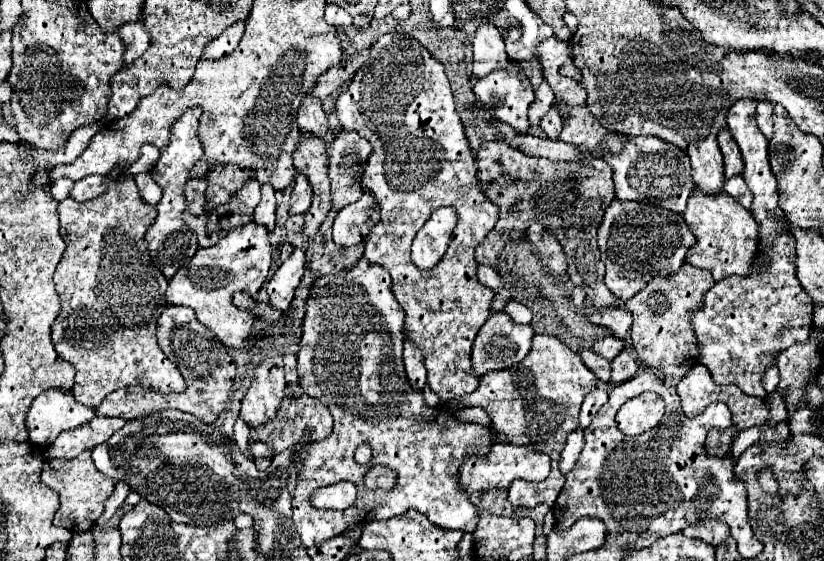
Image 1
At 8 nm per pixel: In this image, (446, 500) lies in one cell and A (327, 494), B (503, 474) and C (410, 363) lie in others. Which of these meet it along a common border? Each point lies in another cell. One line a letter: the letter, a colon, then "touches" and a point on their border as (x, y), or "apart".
A: touches (330, 484)
B: touches (458, 470)
C: touches (409, 379)

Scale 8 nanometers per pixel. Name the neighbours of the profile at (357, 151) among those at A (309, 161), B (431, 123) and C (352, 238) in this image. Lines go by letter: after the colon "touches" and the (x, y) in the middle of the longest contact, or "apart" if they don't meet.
A: touches (327, 162)
B: touches (367, 157)
C: touches (352, 202)

